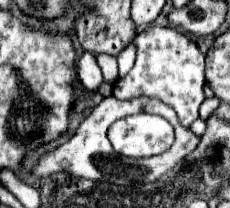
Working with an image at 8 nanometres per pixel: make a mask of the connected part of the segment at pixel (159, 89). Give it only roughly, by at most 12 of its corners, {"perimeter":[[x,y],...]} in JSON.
{"perimeter":[[174,28],[134,40],[118,100],[156,96],[182,126],[204,100],[204,54]]}

